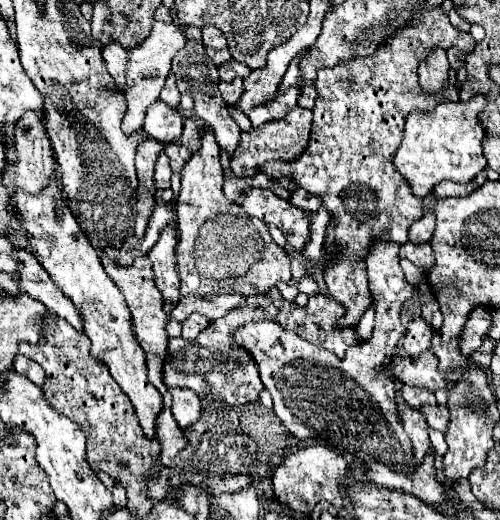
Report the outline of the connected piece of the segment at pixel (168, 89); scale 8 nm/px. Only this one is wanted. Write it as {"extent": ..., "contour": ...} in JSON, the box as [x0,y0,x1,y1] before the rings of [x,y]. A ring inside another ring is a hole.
{"extent":[159,72,179,110],"contour":[[[173,72],[169,74],[169,80],[167,80],[165,86],[163,86],[159,100],[165,102],[169,108],[179,110],[179,92],[177,92],[177,86],[175,86],[175,76],[173,76]]]}

